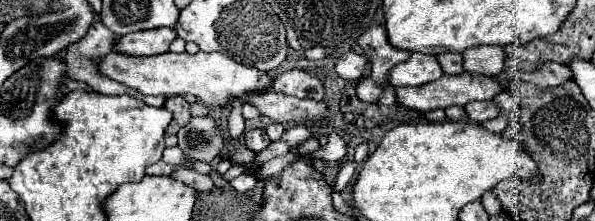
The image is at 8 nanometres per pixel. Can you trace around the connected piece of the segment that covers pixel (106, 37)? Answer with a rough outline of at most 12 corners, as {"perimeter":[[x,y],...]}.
{"perimeter":[[97,22],[85,38],[61,50],[67,76],[99,94],[127,94],[163,106],[167,96],[143,92],[97,70],[115,34]]}

